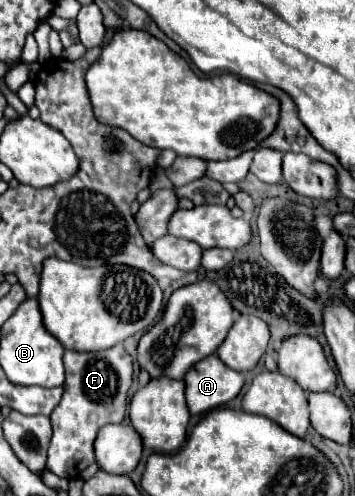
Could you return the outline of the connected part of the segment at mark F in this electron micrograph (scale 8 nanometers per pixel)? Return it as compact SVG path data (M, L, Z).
M122 344L102 352L74 352L64 354L66 382L62 402L52 412L54 436L48 448L48 470L60 478L76 478L94 462L94 440L102 426L120 424L126 416L126 400L132 384L132 358Z

